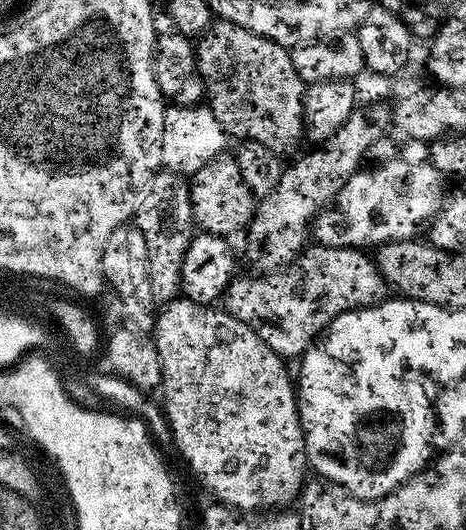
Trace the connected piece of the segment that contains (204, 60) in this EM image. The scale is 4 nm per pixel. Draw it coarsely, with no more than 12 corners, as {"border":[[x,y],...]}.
{"border":[[229,20],[195,47],[226,137],[306,139],[290,49]]}

